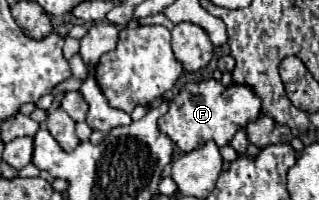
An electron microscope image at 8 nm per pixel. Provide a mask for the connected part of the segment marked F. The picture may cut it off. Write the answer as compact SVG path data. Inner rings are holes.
M208 78L184 84L180 92L170 100L168 112L158 120L158 128L182 152L190 152L208 140L214 140L218 146L228 144L232 136L240 128L246 128L250 120L256 120L258 114L260 114L260 98L248 86L240 84L224 86L222 82Z

